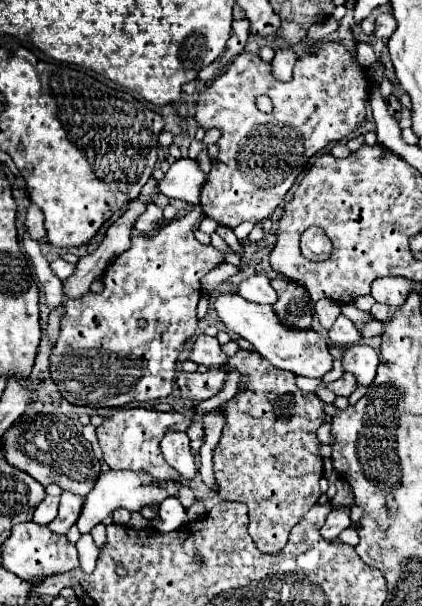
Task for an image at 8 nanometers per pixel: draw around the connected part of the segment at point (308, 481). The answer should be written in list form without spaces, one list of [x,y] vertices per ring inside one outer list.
[[[239,349],[219,369],[225,373],[235,369],[241,373],[241,377],[245,377],[245,389],[219,407],[219,411],[223,411],[223,417],[225,417],[221,441],[213,449],[219,497],[248,505],[250,519],[248,533],[257,548],[263,553],[278,553],[281,547],[285,547],[293,525],[321,497],[319,475],[323,475],[323,459],[319,457],[317,429],[325,421],[325,411],[323,411],[325,403],[315,393],[301,391],[295,383],[295,377],[297,377],[295,373],[273,367],[257,351]]]

